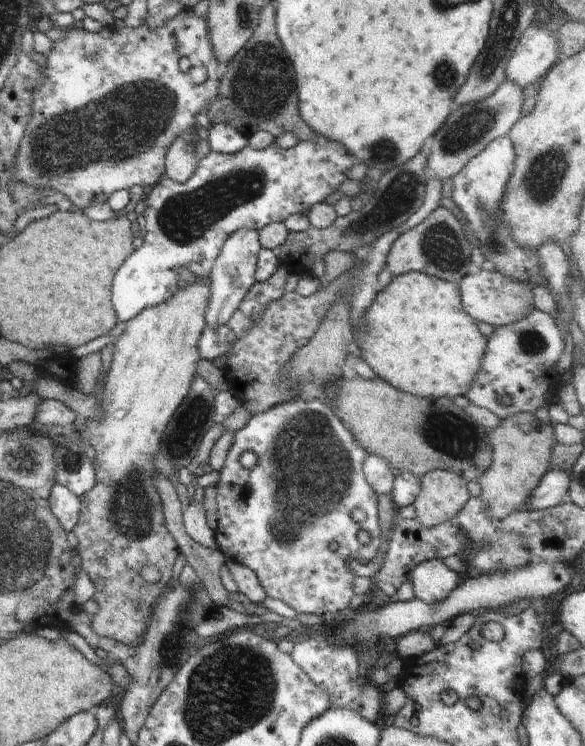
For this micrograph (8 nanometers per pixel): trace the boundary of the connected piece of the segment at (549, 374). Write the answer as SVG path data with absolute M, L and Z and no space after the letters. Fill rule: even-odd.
M536 308L518 322L495 327L492 335L487 338L477 375L474 375L473 381L466 392L467 399L472 405L493 412L499 419L506 418L517 412L527 412L534 415L538 408L544 406L544 403L547 402L550 405L555 402L558 399L558 392L562 387L565 387L562 374L556 366L562 352L564 352L564 346L566 346L566 342L564 342L562 327L550 314ZM500 395L508 396L510 402L505 406L499 405L497 397Z

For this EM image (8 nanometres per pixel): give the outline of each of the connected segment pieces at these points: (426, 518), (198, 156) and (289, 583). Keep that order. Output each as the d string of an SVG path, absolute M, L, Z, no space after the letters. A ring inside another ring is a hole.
M432 469L419 478L419 483L421 489L413 505L416 508L416 518L428 528L452 521L471 497L466 488L467 481L452 471Z
M195 128L185 130L167 148L164 176L177 183L185 183L210 151L209 142Z
M292 398L289 401L275 404L261 413L252 415L246 426L235 432L232 446L224 461L224 466L219 472L219 481L216 484L218 524L213 530L218 548L225 554L228 561L236 561L251 568L268 597L279 598L282 602L286 602L290 608L294 608L297 613L322 614L330 617L336 612L340 616L340 612L342 613L342 611L346 610L352 597L355 595L352 591L352 588L354 588L354 575L352 575L349 569L350 558L358 558L360 563L367 564L375 558L381 543L377 513L377 494L370 484L367 483L363 471L363 462L367 455L367 452L360 446L350 428L338 418L338 415L330 406L321 400ZM245 450L250 450L256 454L257 462L253 468L244 468L244 466L240 465L239 458ZM354 508L361 508L366 513L366 519L363 522L356 523L352 519L351 512ZM360 530L366 530L370 534L370 542L368 544L360 543L358 539L358 532Z

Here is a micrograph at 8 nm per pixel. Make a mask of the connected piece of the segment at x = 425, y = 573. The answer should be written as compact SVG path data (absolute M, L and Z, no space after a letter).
M442 559L421 562L411 570L411 587L415 598L427 603L442 602L461 582L458 573L452 571Z

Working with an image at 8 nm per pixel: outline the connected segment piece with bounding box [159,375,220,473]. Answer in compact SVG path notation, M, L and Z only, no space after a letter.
M200 375L196 376L190 385L188 394L182 400L181 405L178 406L162 433L159 453L170 460L176 468L181 469L183 473L184 468L192 462L204 434L220 419L214 407L216 394L217 392L210 388L208 382Z

